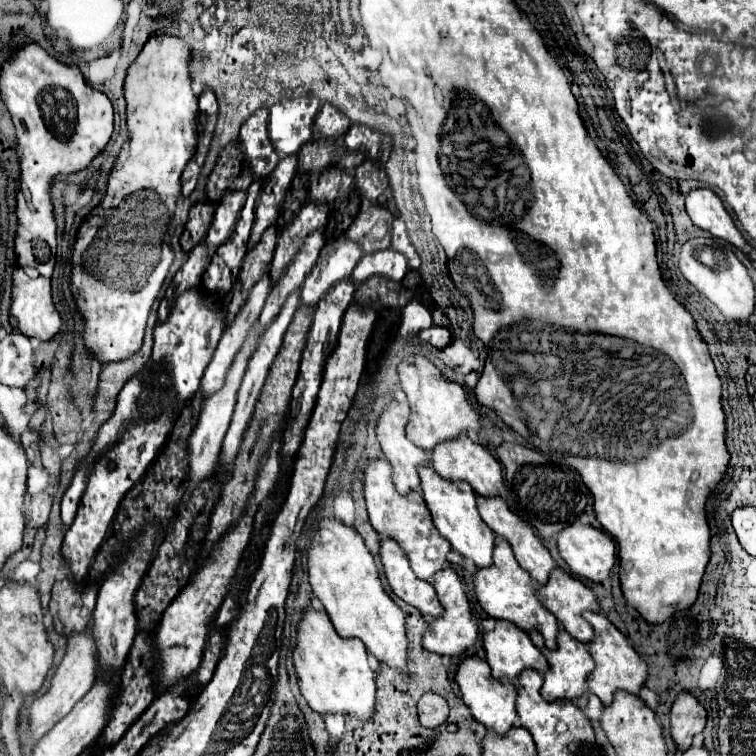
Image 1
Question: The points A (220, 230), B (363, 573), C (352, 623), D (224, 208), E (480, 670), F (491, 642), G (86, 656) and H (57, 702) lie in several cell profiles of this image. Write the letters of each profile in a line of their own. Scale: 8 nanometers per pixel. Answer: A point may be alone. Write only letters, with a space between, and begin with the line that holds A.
A D
B C
E
F
G H

